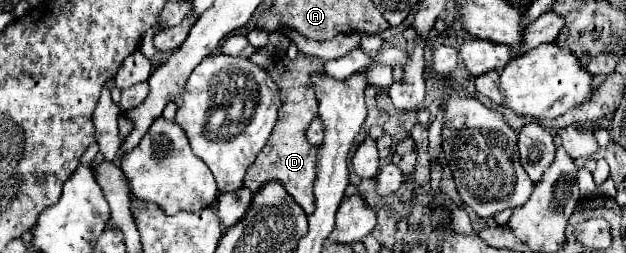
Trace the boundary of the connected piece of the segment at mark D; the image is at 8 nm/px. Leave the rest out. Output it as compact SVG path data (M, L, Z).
M299 52L295 60L289 60L285 54L273 56L273 64L267 70L267 74L277 84L283 106L279 108L277 124L265 148L259 152L257 160L245 174L245 188L249 188L251 192L259 192L267 182L279 180L285 186L285 190L291 194L291 198L303 208L305 214L311 214L315 208L313 182L315 182L317 148L309 146L309 142L305 140L305 128L309 126L309 122L317 118L317 98L315 98L315 86L311 82L311 76L315 72L323 72L323 60L317 56L305 56L303 52Z

